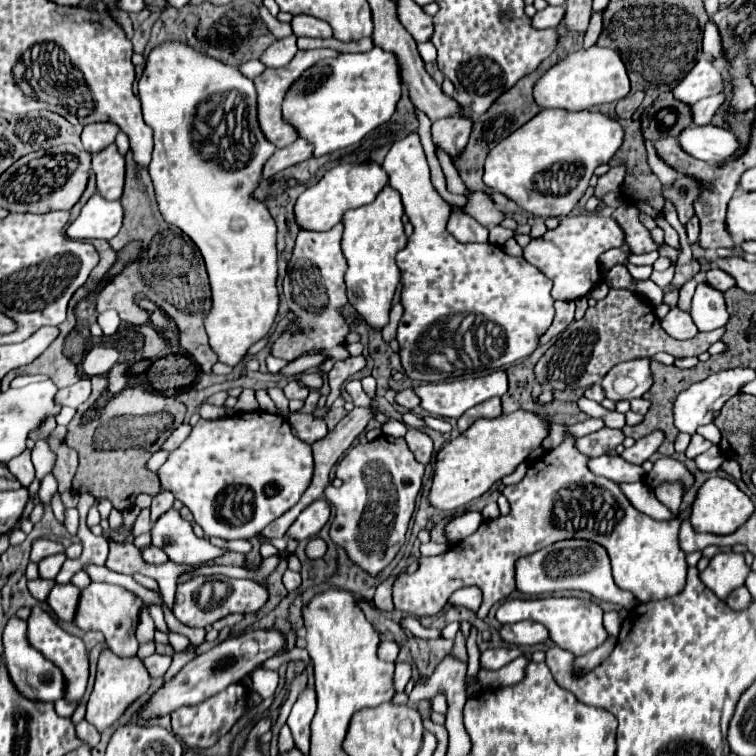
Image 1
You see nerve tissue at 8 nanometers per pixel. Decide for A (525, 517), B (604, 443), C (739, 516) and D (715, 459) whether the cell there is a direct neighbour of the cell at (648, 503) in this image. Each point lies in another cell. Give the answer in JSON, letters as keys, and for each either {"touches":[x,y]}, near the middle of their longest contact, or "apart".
{"A":{"touches":[641,511]},"B":"apart","C":"apart","D":"apart"}

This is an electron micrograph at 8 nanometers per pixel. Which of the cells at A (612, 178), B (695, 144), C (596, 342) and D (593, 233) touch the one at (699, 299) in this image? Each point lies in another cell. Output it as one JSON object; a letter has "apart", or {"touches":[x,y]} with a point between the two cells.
{"A":"apart","B":"apart","C":{"touches":[711,330]},"D":"apart"}

